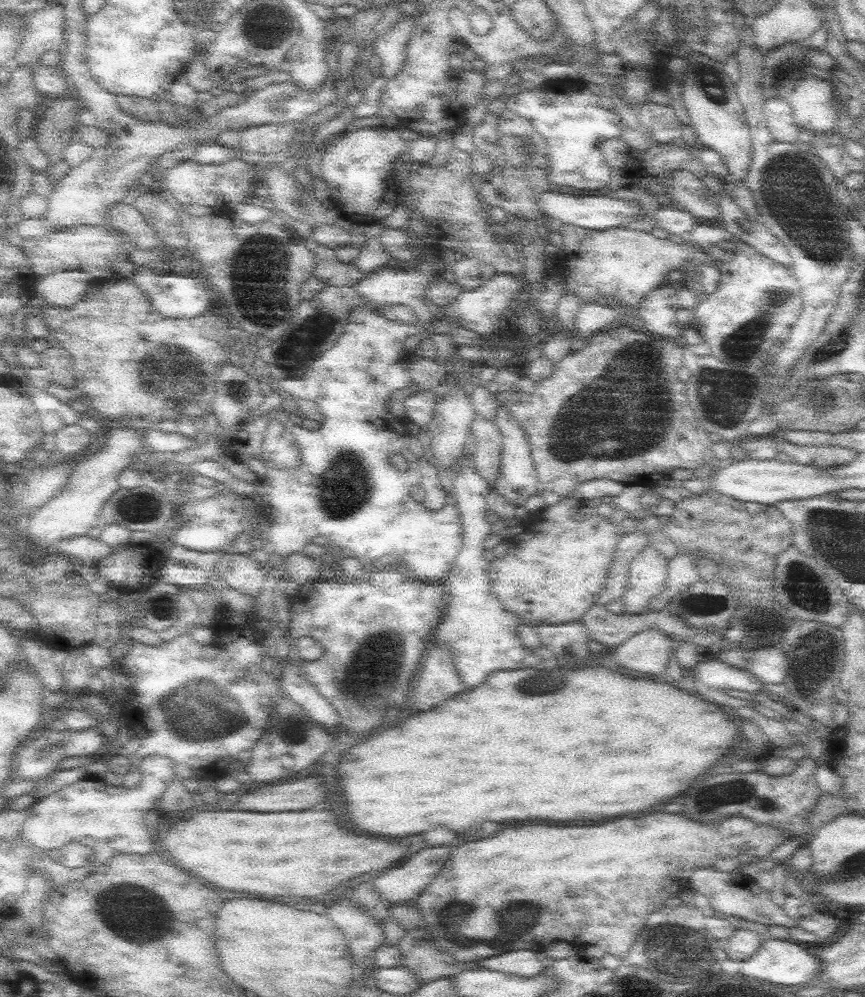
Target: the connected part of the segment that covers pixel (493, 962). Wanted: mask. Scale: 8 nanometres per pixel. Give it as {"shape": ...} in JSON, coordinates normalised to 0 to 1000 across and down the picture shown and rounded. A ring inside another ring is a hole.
{"shape":[[[591,953],[556,964],[560,972],[593,977],[603,981],[615,981],[630,972],[631,955],[620,953]]]}

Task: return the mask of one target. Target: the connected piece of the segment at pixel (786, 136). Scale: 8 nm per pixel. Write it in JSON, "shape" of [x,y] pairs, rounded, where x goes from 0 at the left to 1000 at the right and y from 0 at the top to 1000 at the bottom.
{"shape":[[[891,98],[883,103],[882,113],[892,136],[899,142],[920,143],[925,127],[920,124],[911,98]]]}

